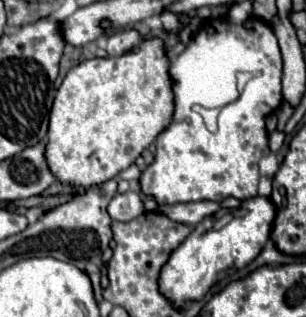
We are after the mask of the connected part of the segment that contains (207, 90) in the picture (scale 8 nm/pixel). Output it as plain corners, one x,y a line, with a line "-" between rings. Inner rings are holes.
212,18
204,22
192,36
192,40
186,44
184,52
178,54
170,62
170,80
172,80
172,92
174,92
174,116
172,122
158,134
156,138
156,158
154,162
142,172
140,186
146,196
154,196
156,202
162,204
180,204
180,202
194,202
194,200
214,200
222,202
228,196
234,196
238,200
248,200
258,194
258,182
260,182
260,170
258,162
270,154
268,148
268,136
266,136
266,116
280,106
280,72
282,72
282,58
278,40
272,32
272,28
258,20
248,18
244,24
233,24
228,20
-
238,72
260,72
239,92
236,74
-
196,106
202,108
222,108
222,116
218,118
218,130
216,134
208,132
204,126
204,120
198,112
194,112

